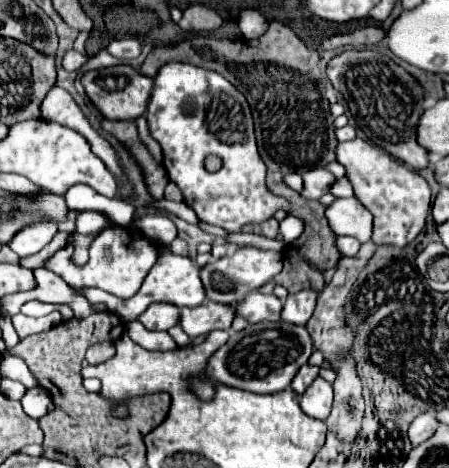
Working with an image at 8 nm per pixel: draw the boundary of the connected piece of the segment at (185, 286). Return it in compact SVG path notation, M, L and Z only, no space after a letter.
M169 251L159 257L159 261L153 265L153 269L149 271L149 275L145 277L141 289L131 299L119 299L119 297L113 297L111 293L101 291L101 289L81 289L81 291L87 295L87 299L91 303L103 303L103 305L107 305L107 309L111 313L119 315L119 319L123 323L135 321L151 303L171 303L175 307L197 307L205 299L205 289L203 289L203 283L199 279L197 265L191 259L173 255Z

